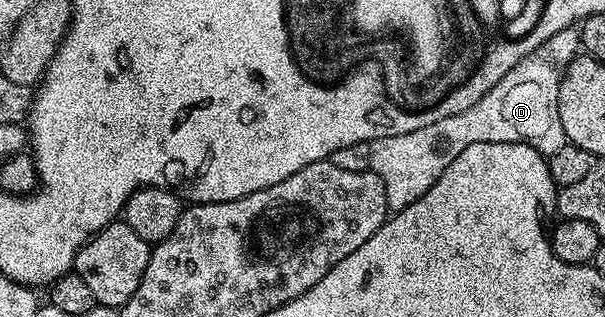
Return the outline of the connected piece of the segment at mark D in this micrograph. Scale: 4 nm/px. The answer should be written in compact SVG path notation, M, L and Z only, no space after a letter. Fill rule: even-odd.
M579 28L563 29L558 31L544 44L542 49L536 50L531 57L525 61L520 61L482 99L478 99L472 107L466 107L466 111L450 115L446 119L438 119L438 123L430 123L426 127L418 127L418 131L406 131L406 135L386 135L382 139L371 142L368 154L370 155L370 169L382 179L382 187L386 187L386 203L389 210L399 211L405 209L414 199L422 199L430 187L470 147L470 143L518 143L525 141L528 145L533 145L542 154L558 151L566 143L564 132L562 131L562 118L558 116L558 91L562 80L561 67L567 66L568 62L574 60L581 52Z

